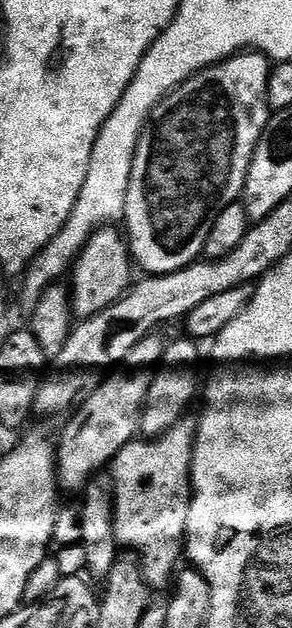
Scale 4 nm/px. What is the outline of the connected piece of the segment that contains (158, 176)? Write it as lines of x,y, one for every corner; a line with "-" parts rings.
242,50
184,80
153,109
135,150
123,217
132,259
142,273
162,276
194,263
205,251
217,215
227,204
242,199
253,151
265,135
271,115
267,98
270,71
271,61
264,52

